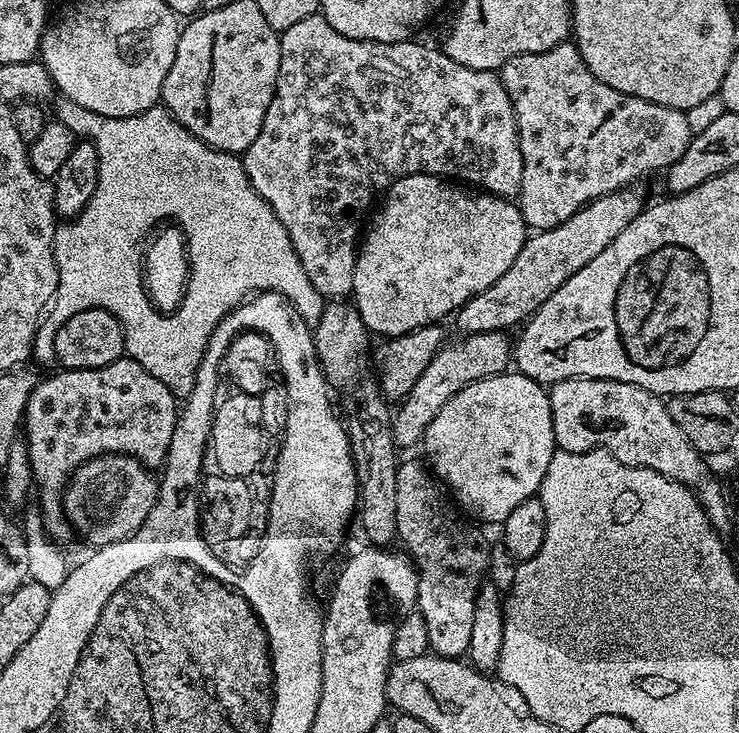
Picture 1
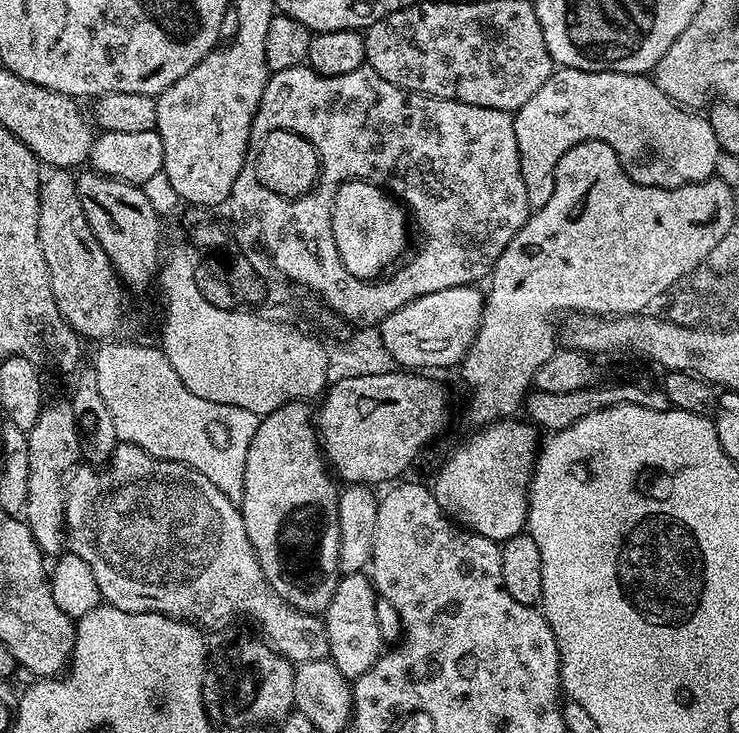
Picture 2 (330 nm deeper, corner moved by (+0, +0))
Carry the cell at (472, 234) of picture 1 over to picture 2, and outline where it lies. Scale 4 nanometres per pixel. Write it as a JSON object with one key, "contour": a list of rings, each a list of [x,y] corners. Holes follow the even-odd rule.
{"contour":[[[347,180],[345,184],[336,187],[336,193],[332,196],[330,222],[334,230],[334,246],[338,246],[342,266],[346,266],[346,270],[350,270],[350,274],[360,280],[377,279],[409,251],[409,213],[395,196],[377,184],[371,184],[369,180]]]}

